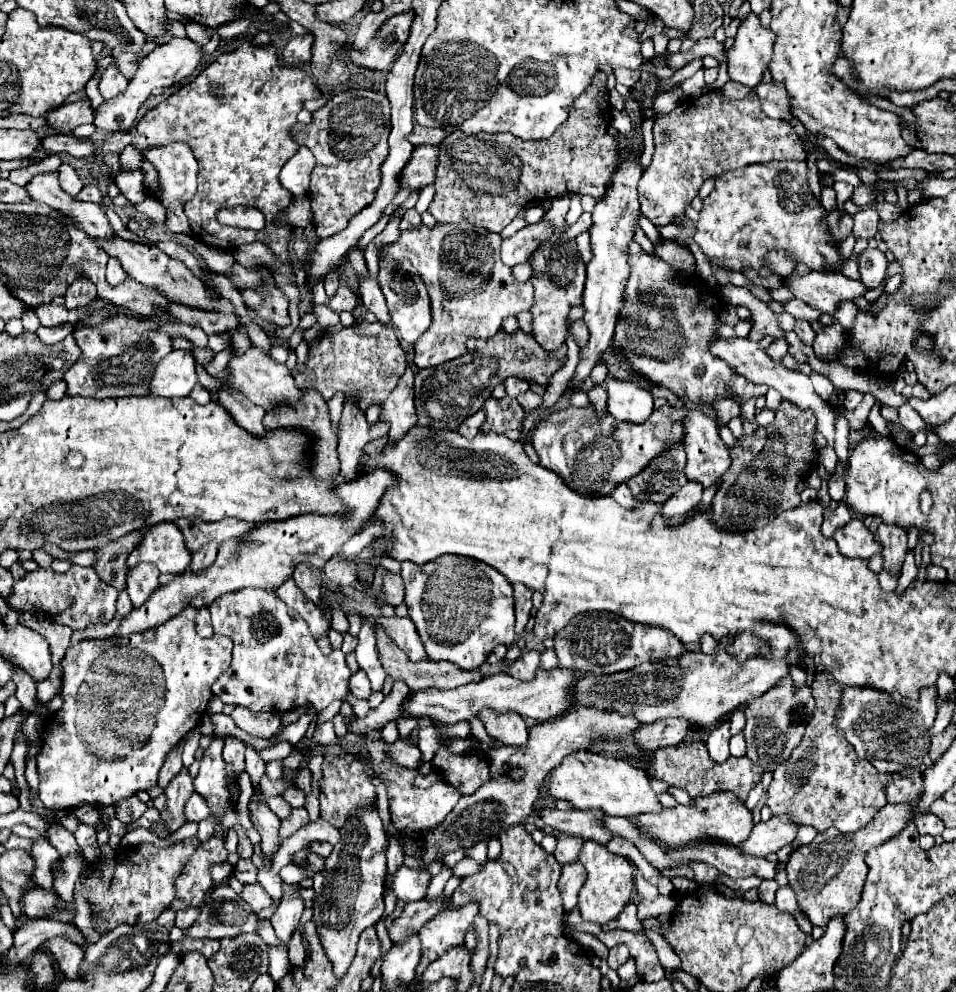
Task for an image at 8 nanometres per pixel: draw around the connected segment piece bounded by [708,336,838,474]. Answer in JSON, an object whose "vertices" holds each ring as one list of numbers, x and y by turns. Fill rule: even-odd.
{"vertices":[[734,336,734,338,714,338,714,340,708,342,708,348,710,348,712,356,724,360,736,374,744,376,746,380,750,380,750,382,754,382,754,384,766,384,768,388,778,390,784,400,790,400,792,404,796,404,796,406,802,408,802,410,808,410,808,408,810,408,810,410,814,412,816,420,818,420,818,432,824,434,824,438,827,440,827,445,818,451,820,452,818,462,820,462,830,474,835,470,838,458,834,451,834,410,832,410,832,406,830,406,822,396,816,394,810,376,800,374,800,372,792,372,792,370,784,368,780,362,770,360,770,358,766,356,766,352,764,352,756,342,752,342,752,340,748,340,748,338,738,338,738,336]]}

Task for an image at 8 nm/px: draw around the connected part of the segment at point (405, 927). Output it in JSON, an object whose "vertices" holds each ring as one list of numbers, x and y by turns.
{"vertices":[[438,898,436,902,426,902,426,900,408,902,404,906,402,914,388,928,390,940,392,942,408,940,410,936,414,936,414,932,418,932,418,928,422,928,422,924,426,920,430,920,432,916,436,916,440,910,442,910,442,898]]}

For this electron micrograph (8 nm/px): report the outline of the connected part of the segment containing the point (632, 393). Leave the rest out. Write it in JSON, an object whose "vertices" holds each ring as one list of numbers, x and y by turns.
{"vertices":[[606,380,608,390,608,412,622,422,642,424,650,418,654,410,654,400,650,392,638,388,636,384,626,384,620,380]]}

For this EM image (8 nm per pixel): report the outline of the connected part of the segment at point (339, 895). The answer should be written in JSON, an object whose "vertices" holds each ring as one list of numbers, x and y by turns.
{"vertices":[[358,808,354,810,346,824,340,828,340,842,334,846,332,854,326,858,326,870,314,876,314,922,318,928,318,934,322,936,322,946,330,962,334,964,334,974,342,976,356,952,358,936,368,926,374,926,382,914,384,914,384,876,386,876,386,848,388,848,388,834,384,830,384,824,378,816,378,808]]}

